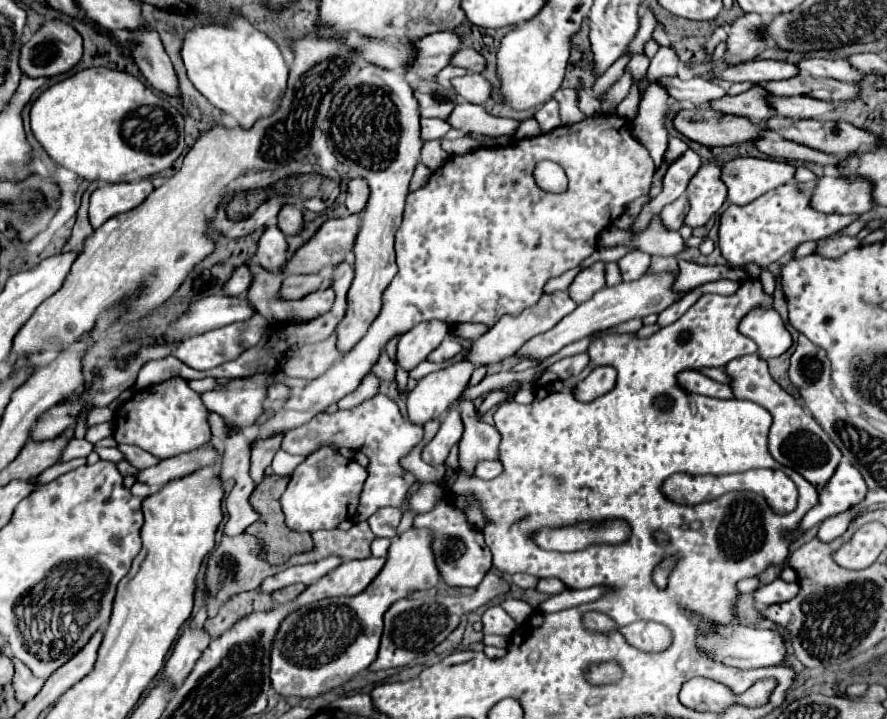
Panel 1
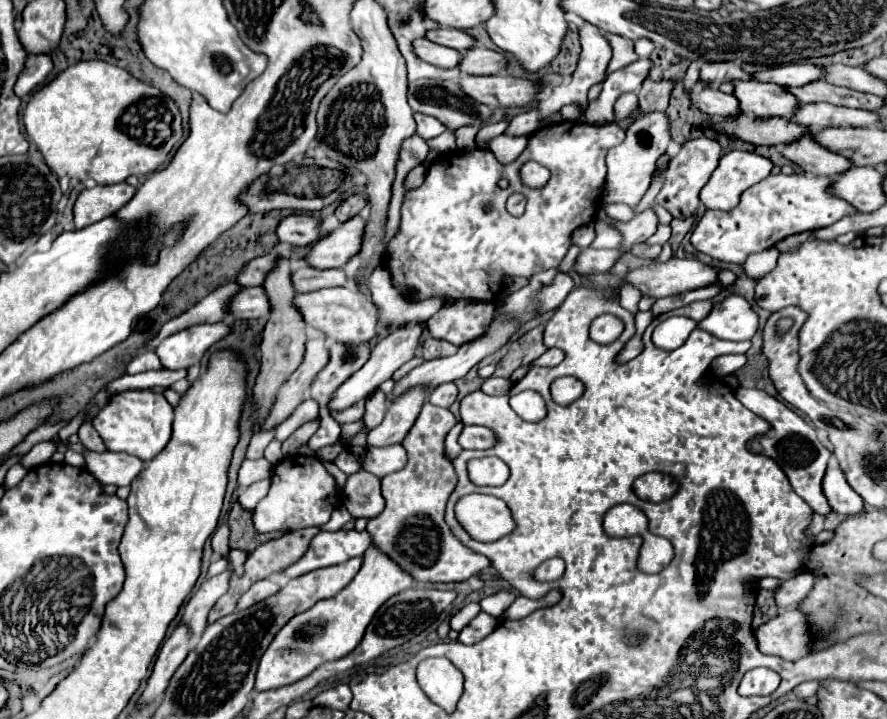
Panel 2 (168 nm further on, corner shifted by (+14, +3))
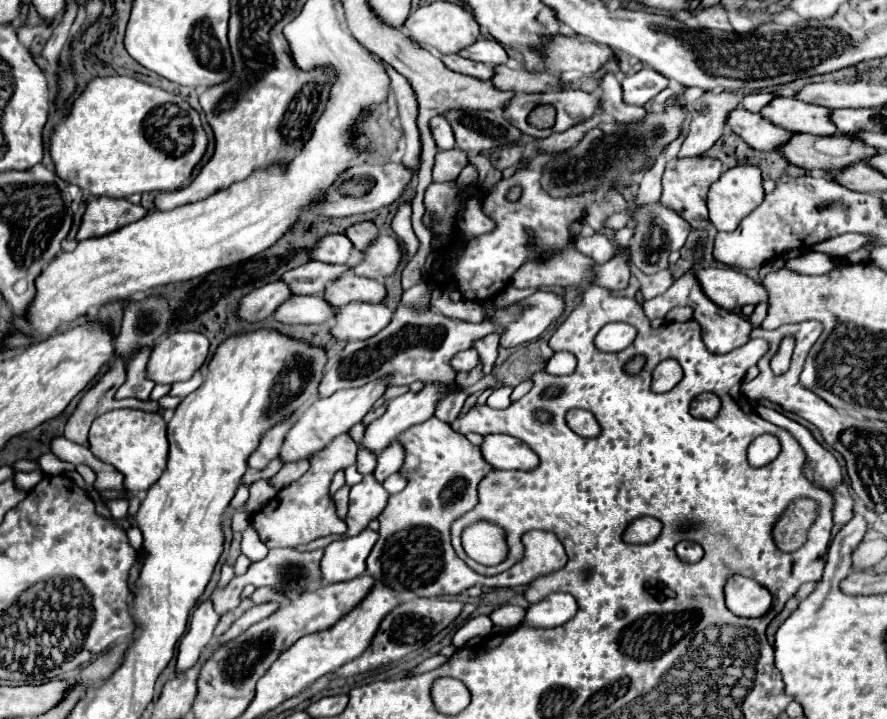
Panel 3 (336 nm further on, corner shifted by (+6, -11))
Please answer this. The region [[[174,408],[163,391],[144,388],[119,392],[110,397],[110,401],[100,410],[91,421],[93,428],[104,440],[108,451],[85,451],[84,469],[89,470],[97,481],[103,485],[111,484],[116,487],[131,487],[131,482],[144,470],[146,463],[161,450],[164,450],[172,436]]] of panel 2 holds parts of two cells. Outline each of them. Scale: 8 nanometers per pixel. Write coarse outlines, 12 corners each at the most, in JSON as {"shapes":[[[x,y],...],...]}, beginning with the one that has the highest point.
{"shapes":[[[163,391],[111,395],[91,423],[108,451],[147,463],[170,442]],[[85,451],[103,485],[131,487],[146,463],[121,452]]]}

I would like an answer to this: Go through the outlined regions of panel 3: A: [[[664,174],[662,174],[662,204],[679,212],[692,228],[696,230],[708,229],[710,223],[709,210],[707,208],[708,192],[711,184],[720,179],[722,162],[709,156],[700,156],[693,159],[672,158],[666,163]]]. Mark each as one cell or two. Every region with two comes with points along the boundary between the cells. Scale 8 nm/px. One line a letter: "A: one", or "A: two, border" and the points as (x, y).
A: one

